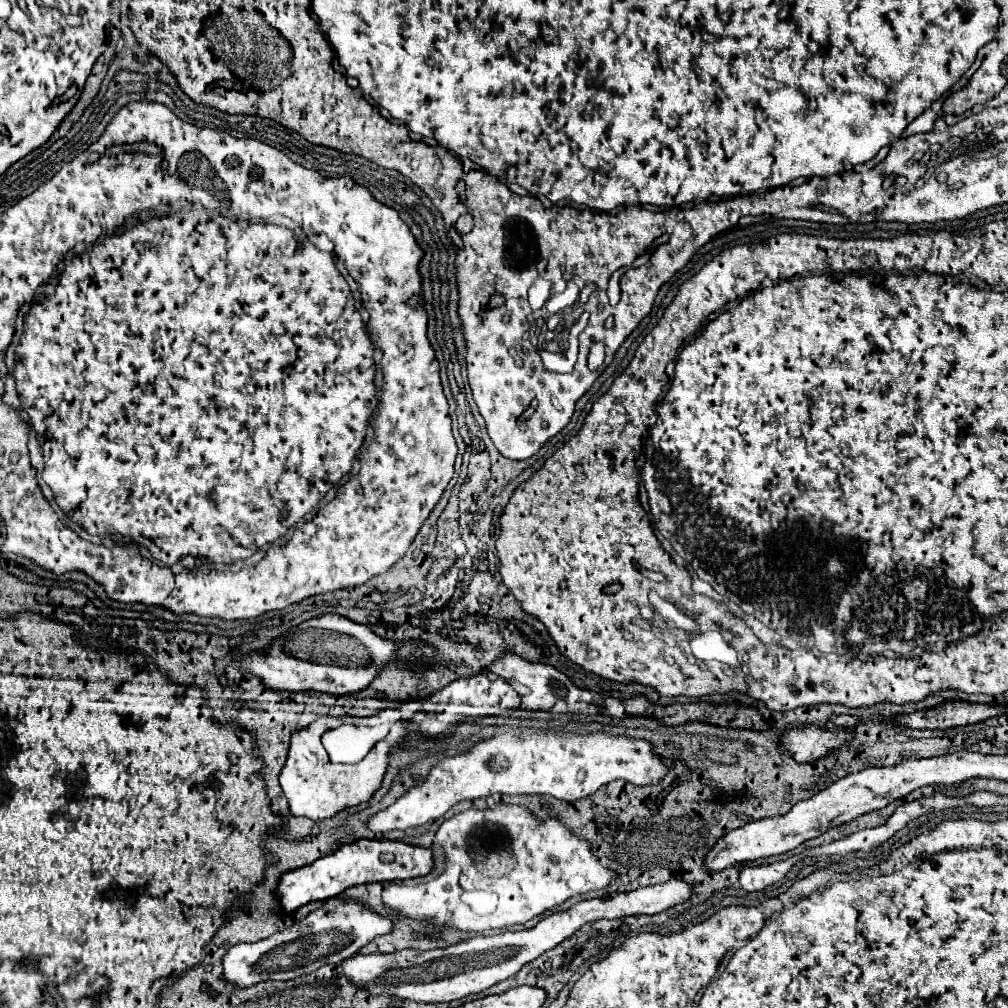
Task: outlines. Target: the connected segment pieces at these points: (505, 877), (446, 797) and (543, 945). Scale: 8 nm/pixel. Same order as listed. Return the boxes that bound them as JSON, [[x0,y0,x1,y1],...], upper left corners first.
[[382,804,616,932],[368,732,668,832],[342,880,692,1002]]

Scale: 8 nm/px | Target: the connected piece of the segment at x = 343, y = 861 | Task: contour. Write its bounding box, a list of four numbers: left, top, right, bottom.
[278,840,434,912]

